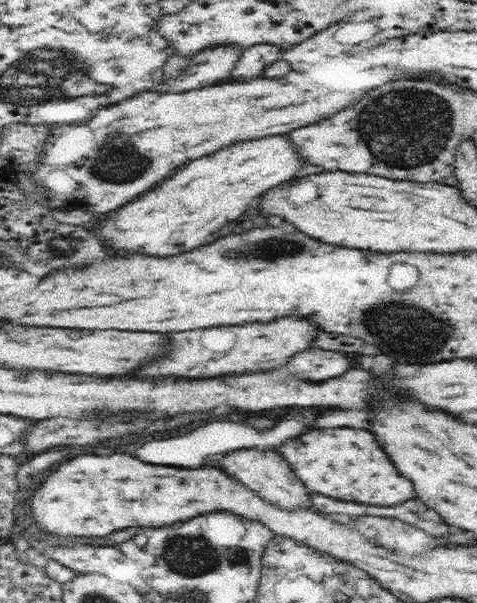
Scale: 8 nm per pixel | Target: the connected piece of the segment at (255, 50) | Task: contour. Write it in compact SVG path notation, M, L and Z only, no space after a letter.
M259 42L247 47L242 54L241 61L233 68L235 78L253 78L247 72L257 72L263 66L273 66L282 58L282 48L277 44Z

